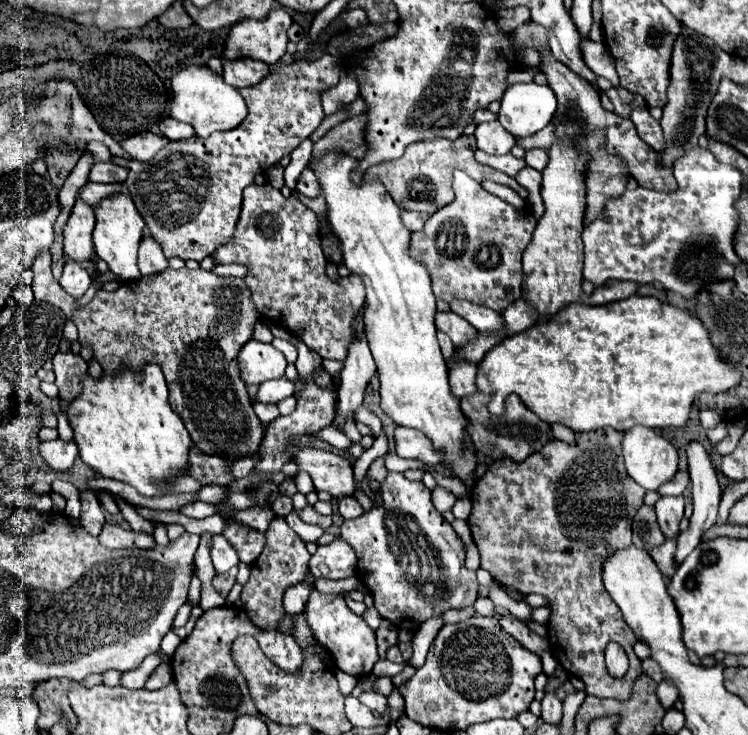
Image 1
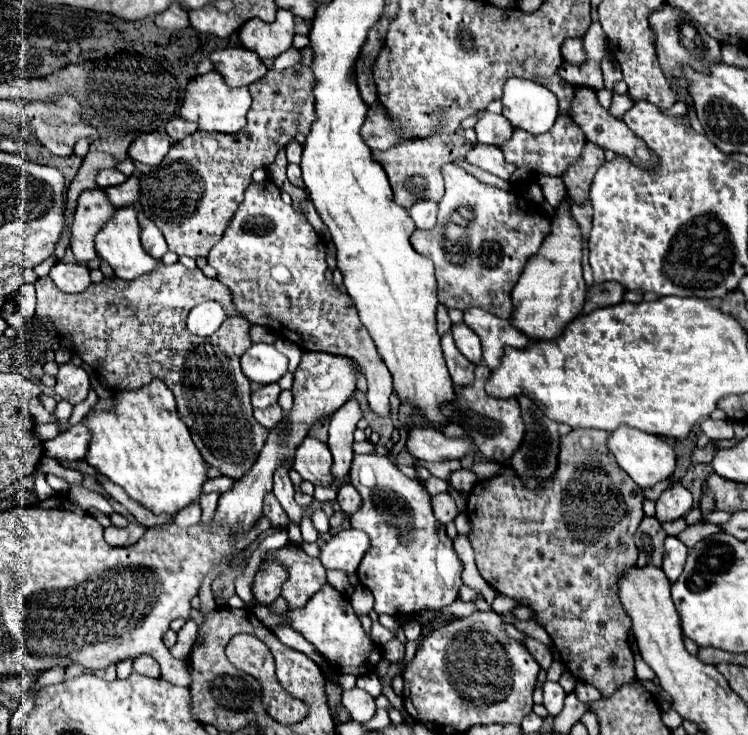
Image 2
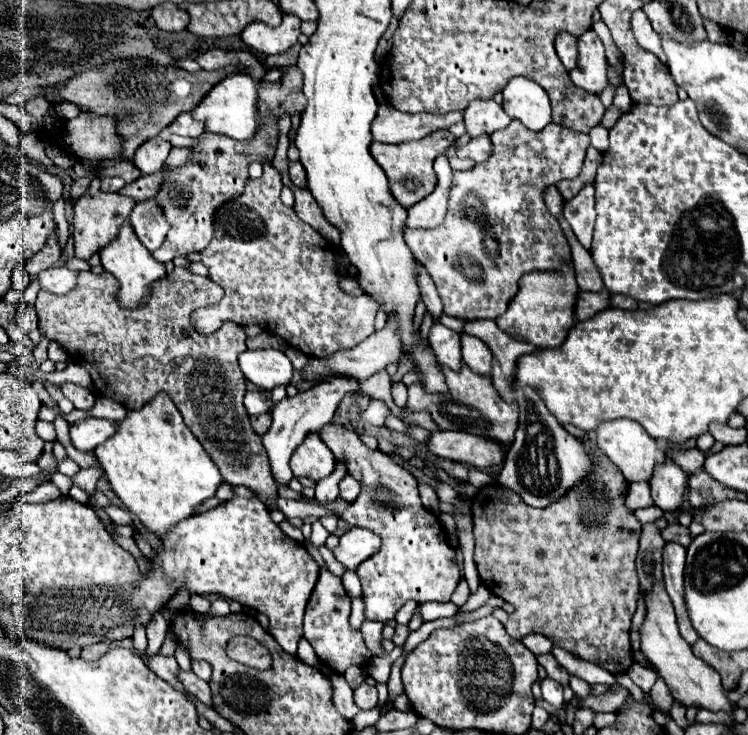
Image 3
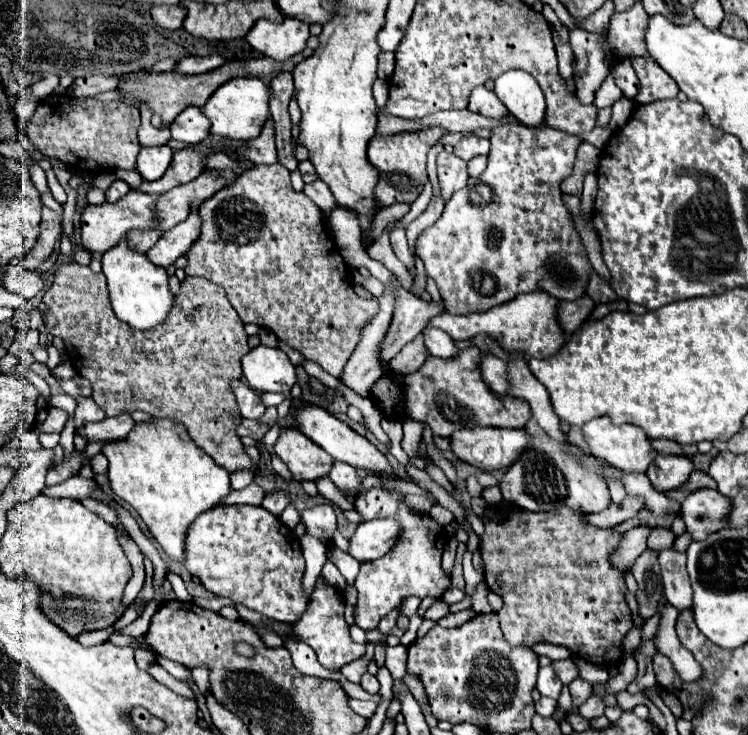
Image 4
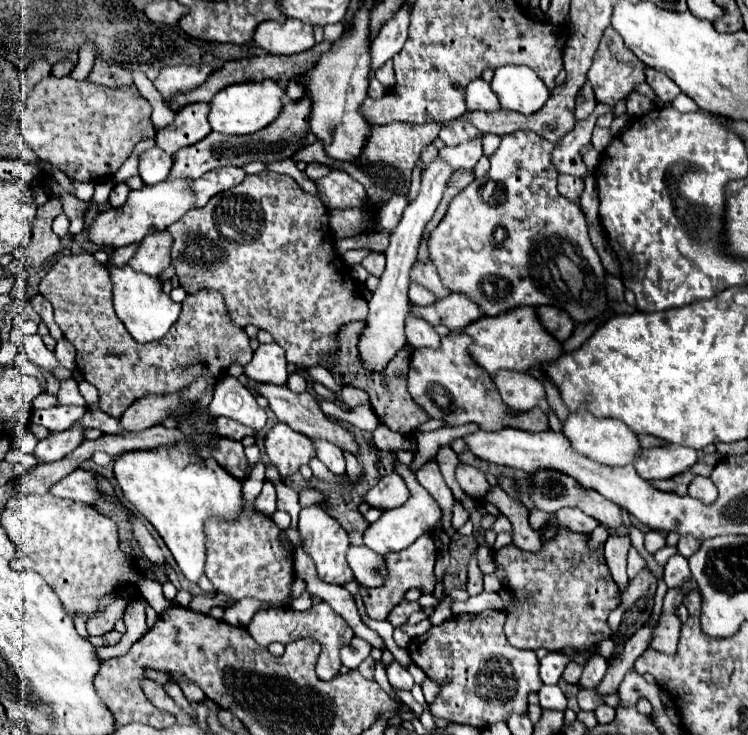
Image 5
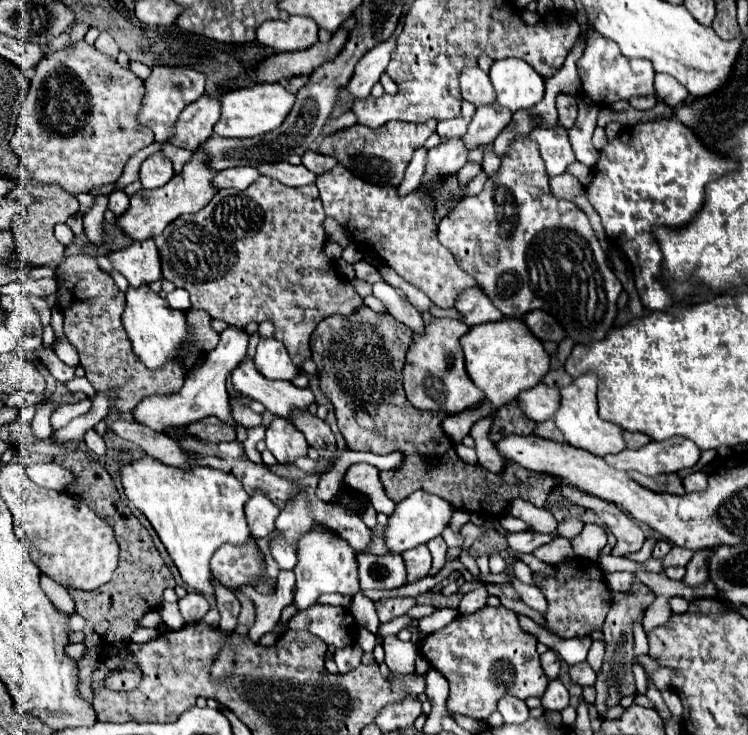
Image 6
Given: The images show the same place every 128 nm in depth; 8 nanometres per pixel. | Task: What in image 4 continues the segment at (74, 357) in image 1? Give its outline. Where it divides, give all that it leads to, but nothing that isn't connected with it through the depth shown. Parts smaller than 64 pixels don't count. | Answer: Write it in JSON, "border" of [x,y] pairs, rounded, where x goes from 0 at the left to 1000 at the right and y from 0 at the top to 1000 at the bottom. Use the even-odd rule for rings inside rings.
{"border":[[[102,541],[104,552],[102,552],[102,580],[107,577],[118,577],[118,574],[134,574],[139,569],[139,561],[134,561],[134,555],[128,552],[128,547],[123,541]]]}

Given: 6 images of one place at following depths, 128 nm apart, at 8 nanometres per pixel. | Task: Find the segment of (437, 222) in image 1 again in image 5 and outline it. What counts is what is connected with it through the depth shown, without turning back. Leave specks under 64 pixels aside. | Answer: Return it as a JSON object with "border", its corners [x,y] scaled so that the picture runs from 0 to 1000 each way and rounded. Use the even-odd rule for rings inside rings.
{"border":[[[684,180],[684,182],[676,182],[668,188],[668,199],[666,204],[655,212],[655,231],[647,242],[634,242],[599,280],[599,288],[594,294],[594,299],[583,307],[583,316],[578,313],[575,316],[575,324],[572,324],[572,343],[575,343],[575,354],[578,359],[583,362],[586,367],[586,376],[591,378],[591,386],[602,395],[602,397],[615,397],[620,403],[626,403],[634,414],[639,414],[644,419],[644,424],[650,430],[666,430],[682,419],[690,419],[690,416],[725,416],[725,414],[735,414],[735,416],[746,416],[746,419],[754,419],[773,441],[783,438],[783,435],[791,435],[802,427],[807,427],[813,422],[813,405],[810,405],[810,392],[807,392],[807,365],[805,365],[805,356],[802,356],[802,348],[799,343],[794,340],[791,329],[789,329],[789,321],[786,321],[786,305],[783,305],[783,297],[778,291],[778,286],[773,283],[773,278],[762,275],[762,272],[754,272],[754,267],[746,264],[743,259],[743,245],[746,245],[746,231],[738,220],[738,201],[741,193],[733,193],[727,188],[722,188],[719,182],[714,180]],[[666,313],[674,313],[676,321],[671,327],[663,324]]]}

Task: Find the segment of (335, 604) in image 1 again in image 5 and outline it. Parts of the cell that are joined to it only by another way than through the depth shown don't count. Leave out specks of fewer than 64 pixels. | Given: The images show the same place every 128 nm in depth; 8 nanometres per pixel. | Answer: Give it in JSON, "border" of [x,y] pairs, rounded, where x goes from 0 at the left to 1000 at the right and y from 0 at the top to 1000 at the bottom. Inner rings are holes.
{"border":[[[428,819],[409,833],[393,833],[388,827],[348,827],[337,838],[337,844],[332,849],[332,860],[348,879],[358,879],[364,873],[385,876],[385,873],[393,873],[401,868],[414,868],[414,871],[428,873],[430,887],[428,887],[421,913],[424,920],[433,927],[443,925],[453,917],[457,905],[453,884],[457,879],[468,876],[468,871],[473,865],[471,854],[463,849],[463,844],[457,838],[452,838],[436,819]]]}

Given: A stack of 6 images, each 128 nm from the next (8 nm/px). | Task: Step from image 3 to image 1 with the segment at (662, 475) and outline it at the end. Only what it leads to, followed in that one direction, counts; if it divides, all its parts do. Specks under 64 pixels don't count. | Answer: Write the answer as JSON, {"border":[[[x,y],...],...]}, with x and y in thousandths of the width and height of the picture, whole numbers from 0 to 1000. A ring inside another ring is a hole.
{"border":[[[885,675],[877,683],[877,699],[882,721],[890,732],[906,729],[906,713],[914,705],[914,678],[912,675]]]}

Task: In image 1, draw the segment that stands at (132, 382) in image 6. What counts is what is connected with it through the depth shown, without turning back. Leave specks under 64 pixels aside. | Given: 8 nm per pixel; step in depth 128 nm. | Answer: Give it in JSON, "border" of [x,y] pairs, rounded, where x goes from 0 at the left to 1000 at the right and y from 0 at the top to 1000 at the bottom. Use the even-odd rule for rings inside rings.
{"border":[[[53,340],[43,356],[45,384],[43,395],[48,408],[67,411],[80,419],[91,433],[104,444],[104,465],[123,471],[126,487],[134,493],[142,509],[155,506],[163,498],[187,501],[187,495],[206,493],[217,501],[222,522],[230,541],[230,558],[246,571],[249,585],[254,588],[257,601],[275,618],[294,618],[307,626],[321,626],[345,612],[350,601],[350,577],[337,558],[332,533],[318,509],[316,484],[318,476],[337,460],[340,441],[345,438],[345,422],[337,414],[334,395],[324,378],[289,378],[286,370],[265,367],[219,367],[209,376],[187,378],[171,386],[163,386],[152,397],[128,397],[120,414],[104,419],[99,405],[94,405],[83,389],[70,378],[67,370],[67,340]],[[366,705],[356,724],[356,746],[350,748],[345,762],[337,767],[334,789],[326,795],[324,808],[321,808],[324,827],[329,830],[329,835],[340,852],[345,852],[348,857],[372,854],[372,849],[377,846],[377,841],[382,835],[380,824],[377,824],[377,811],[385,797],[393,797],[406,789],[406,784],[412,778],[412,762],[414,762],[414,754],[409,748],[409,740],[404,737],[404,732],[390,718],[385,718],[380,705]]]}

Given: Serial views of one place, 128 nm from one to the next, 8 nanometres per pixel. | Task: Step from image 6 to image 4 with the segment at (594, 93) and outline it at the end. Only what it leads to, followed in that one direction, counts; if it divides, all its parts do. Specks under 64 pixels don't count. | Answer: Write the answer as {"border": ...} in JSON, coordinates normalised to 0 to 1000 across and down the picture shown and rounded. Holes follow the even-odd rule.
{"border":[[[813,103],[813,106],[807,109],[807,114],[797,122],[797,136],[794,136],[794,141],[797,141],[799,147],[810,147],[810,144],[818,144],[829,131],[832,131],[832,122],[824,117],[821,106]]]}

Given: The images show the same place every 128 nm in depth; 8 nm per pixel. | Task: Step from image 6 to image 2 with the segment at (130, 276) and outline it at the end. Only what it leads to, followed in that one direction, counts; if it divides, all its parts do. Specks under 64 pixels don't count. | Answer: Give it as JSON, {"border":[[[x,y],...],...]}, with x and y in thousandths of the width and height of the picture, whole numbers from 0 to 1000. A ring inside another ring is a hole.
{"border":[[[396,87],[382,95],[358,95],[353,106],[334,117],[337,147],[332,169],[316,182],[259,180],[235,193],[219,218],[198,237],[187,237],[190,288],[209,302],[225,329],[225,340],[238,348],[278,348],[313,297],[337,234],[356,229],[372,204],[382,201],[396,182],[412,182],[422,166],[420,141],[422,103],[417,93]]]}

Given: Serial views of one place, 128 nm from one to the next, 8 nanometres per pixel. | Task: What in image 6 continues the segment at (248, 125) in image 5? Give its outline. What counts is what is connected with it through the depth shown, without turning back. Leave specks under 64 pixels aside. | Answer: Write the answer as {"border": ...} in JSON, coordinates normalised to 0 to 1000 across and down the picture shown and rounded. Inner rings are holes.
{"border":[[[342,114],[332,120],[316,120],[305,122],[294,131],[294,163],[286,169],[286,180],[305,188],[334,188],[348,185],[353,180],[361,180],[364,174],[372,174],[374,166],[385,158],[393,139],[393,128],[388,128],[374,114]]]}

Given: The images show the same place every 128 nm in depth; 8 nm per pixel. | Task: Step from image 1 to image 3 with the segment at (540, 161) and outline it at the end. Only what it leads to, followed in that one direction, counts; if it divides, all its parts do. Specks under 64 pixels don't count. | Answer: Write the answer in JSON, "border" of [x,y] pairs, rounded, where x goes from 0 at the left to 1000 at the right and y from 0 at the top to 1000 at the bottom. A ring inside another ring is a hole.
{"border":[[[749,294],[749,310],[751,316],[757,318],[757,327],[759,327],[759,335],[765,340],[765,354],[767,354],[767,362],[770,362],[770,381],[773,381],[773,389],[775,395],[802,395],[807,386],[802,381],[802,373],[797,370],[794,365],[794,356],[789,351],[789,343],[778,337],[778,332],[770,327],[762,305],[757,302],[754,294]]]}

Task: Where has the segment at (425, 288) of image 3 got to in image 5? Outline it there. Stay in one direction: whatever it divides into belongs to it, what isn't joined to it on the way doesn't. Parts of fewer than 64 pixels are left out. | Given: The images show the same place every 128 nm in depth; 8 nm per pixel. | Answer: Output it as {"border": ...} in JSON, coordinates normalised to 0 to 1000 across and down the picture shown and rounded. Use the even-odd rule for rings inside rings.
{"border":[[[527,267],[519,278],[513,278],[508,286],[505,286],[505,294],[508,294],[508,299],[505,299],[505,305],[516,313],[516,316],[527,316],[527,310],[529,310],[529,305],[535,302],[535,294],[537,294],[537,288],[540,288],[540,283],[543,283],[543,267]]]}

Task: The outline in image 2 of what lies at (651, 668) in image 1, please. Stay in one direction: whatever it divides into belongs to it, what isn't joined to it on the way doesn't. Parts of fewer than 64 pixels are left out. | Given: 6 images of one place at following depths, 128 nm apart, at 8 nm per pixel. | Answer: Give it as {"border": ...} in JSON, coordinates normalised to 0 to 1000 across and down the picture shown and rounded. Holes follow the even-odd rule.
{"border":[[[856,891],[849,893],[849,917],[856,925],[873,925],[877,918],[874,913],[861,901]]]}

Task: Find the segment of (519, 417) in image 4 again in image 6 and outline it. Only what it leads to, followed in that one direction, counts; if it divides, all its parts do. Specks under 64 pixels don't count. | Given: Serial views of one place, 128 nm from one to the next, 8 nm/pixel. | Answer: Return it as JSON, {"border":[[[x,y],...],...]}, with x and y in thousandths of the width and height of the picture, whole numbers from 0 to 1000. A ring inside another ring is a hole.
{"border":[[[583,433],[570,444],[567,454],[553,454],[553,468],[545,479],[540,501],[540,533],[551,552],[561,558],[596,561],[599,566],[636,555],[647,547],[647,533],[628,517],[620,484],[615,473],[615,457],[626,452],[626,444],[602,433]],[[735,569],[735,571],[727,571],[727,574],[722,574],[722,577],[717,577],[717,582],[714,582],[714,590],[717,593],[725,593],[725,596],[738,596],[738,599],[754,599],[754,593],[751,593],[751,588],[743,582],[743,577],[741,577],[741,571]]]}

